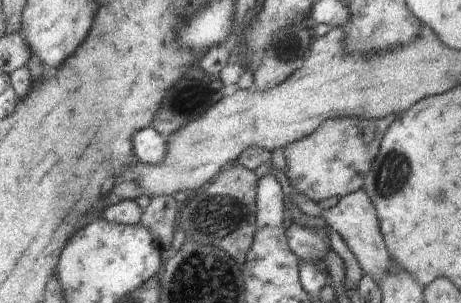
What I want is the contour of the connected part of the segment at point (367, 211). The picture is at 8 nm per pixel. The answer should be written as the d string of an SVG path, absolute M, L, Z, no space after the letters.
M293 187L292 199L294 199L296 206L303 214L324 218L329 230L336 230L336 232L342 236L344 242L346 242L346 246L350 248L352 254L354 254L356 260L358 260L358 264L364 271L364 274L368 274L372 280L376 280L378 283L384 276L386 276L386 274L388 274L388 272L391 272L394 260L387 251L380 230L380 222L376 214L376 208L372 206L372 202L370 202L370 198L366 196L364 188L360 188L360 190L356 190L356 192L344 195L333 208L322 208L318 203L308 200L308 198L302 196L302 194L298 194Z

